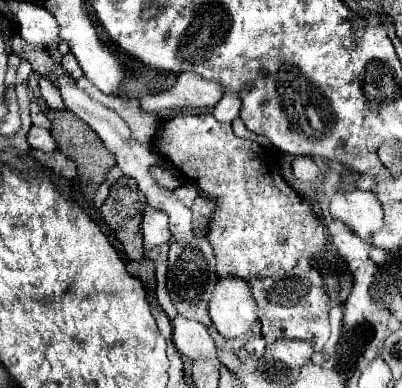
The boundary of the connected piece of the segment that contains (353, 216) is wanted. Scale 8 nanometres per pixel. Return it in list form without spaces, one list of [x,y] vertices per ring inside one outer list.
[[[336,191],[330,197],[330,215],[348,225],[364,241],[382,227],[382,207],[370,191]]]

